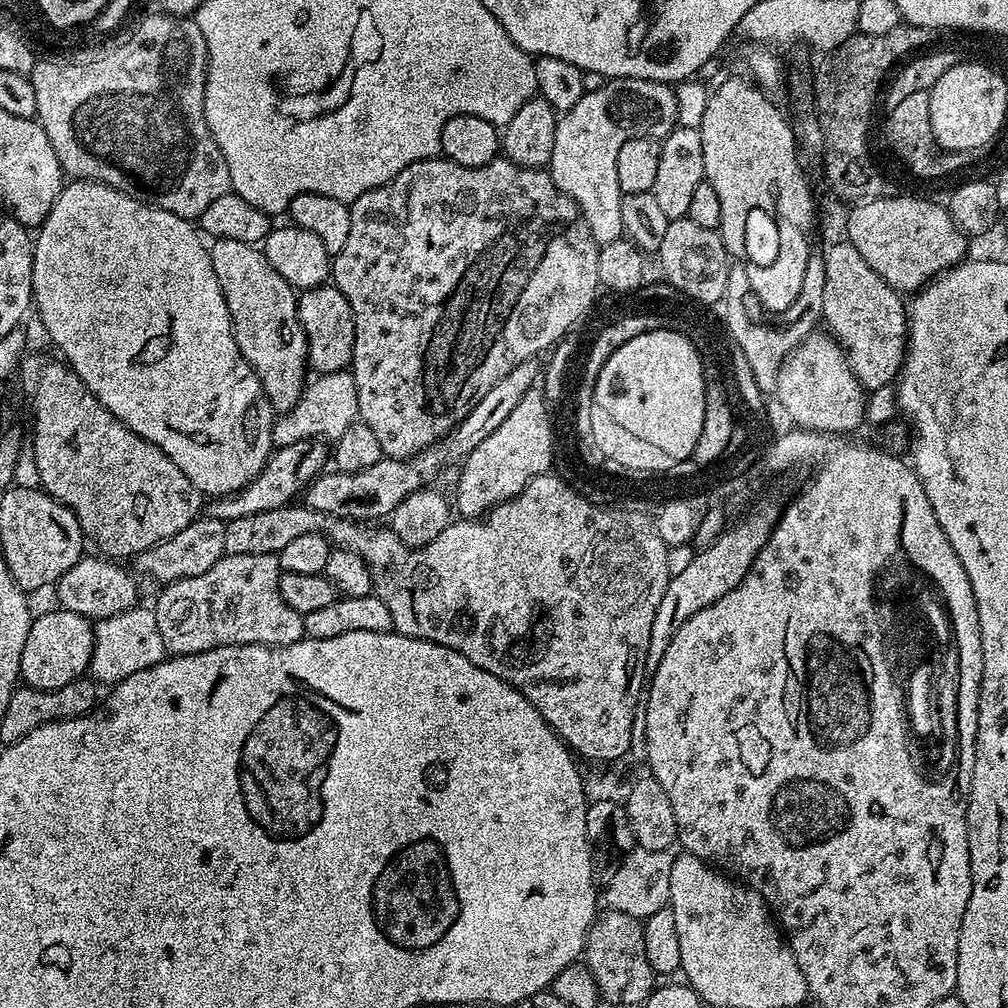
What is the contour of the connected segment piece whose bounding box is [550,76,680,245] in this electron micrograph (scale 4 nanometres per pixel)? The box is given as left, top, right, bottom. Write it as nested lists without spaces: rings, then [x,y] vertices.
[[[612,78],[602,90],[585,92],[569,112],[556,121],[554,154],[550,175],[559,192],[564,192],[580,208],[590,234],[597,245],[609,244],[624,236],[621,191],[618,186],[618,150],[622,142],[639,136],[663,138],[672,131],[672,116],[680,112],[680,104],[671,87],[657,80]]]

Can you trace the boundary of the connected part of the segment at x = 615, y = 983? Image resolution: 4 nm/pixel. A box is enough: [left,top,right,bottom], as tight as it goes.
[582,908,658,1005]

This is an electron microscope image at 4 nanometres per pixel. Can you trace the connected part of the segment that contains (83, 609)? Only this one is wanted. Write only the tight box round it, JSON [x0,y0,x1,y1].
[54,554,140,622]

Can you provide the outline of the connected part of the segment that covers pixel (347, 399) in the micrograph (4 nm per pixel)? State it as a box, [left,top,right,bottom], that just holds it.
[272,371,358,449]

